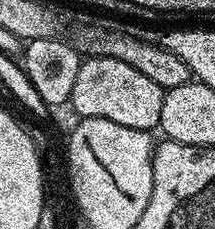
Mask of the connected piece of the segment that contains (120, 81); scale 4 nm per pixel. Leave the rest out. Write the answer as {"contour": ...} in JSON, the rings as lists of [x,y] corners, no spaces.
{"contour":[[[94,55],[82,62],[69,103],[81,119],[106,119],[115,121],[115,125],[127,125],[127,129],[152,132],[159,124],[165,93],[162,87],[155,85],[155,81],[139,73],[135,65],[127,65],[127,61],[115,57]]]}

